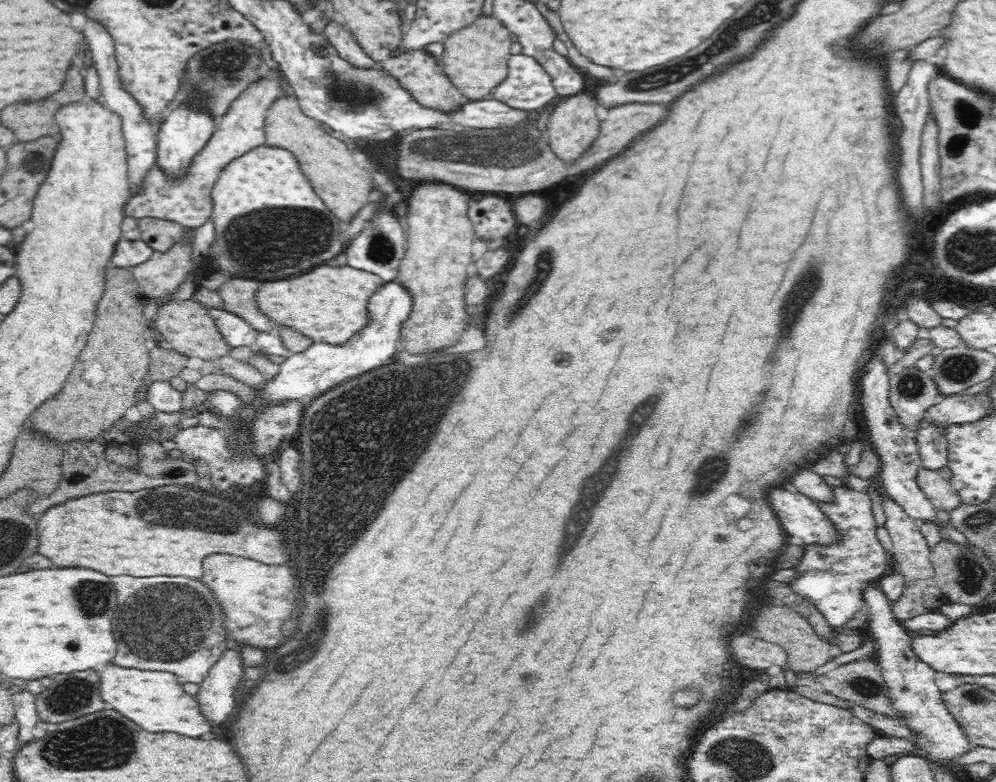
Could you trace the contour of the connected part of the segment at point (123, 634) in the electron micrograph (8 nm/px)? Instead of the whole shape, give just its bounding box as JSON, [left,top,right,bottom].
[111,578,228,684]

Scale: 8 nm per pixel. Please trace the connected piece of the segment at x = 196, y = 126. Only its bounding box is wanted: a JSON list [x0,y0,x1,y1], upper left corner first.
[155,104,216,180]

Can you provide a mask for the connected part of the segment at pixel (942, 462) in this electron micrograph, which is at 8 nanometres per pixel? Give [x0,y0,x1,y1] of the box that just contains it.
[913,421,948,471]

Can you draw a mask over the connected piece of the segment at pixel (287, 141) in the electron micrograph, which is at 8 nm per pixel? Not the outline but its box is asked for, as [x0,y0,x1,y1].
[264,95,375,223]

